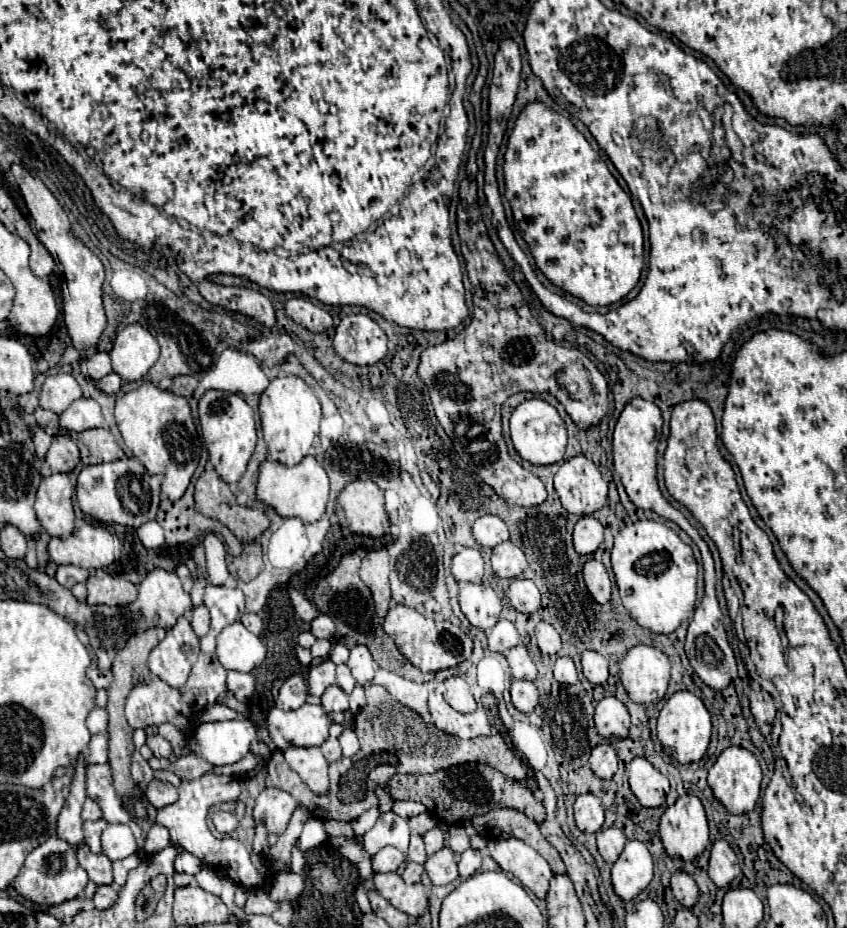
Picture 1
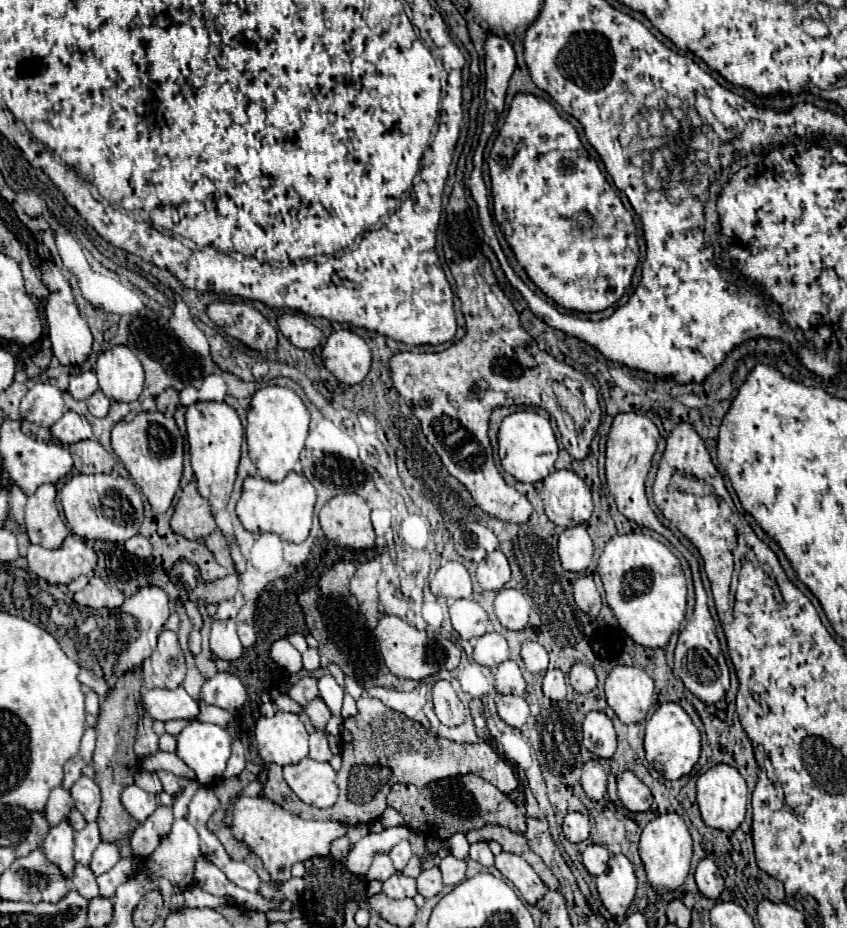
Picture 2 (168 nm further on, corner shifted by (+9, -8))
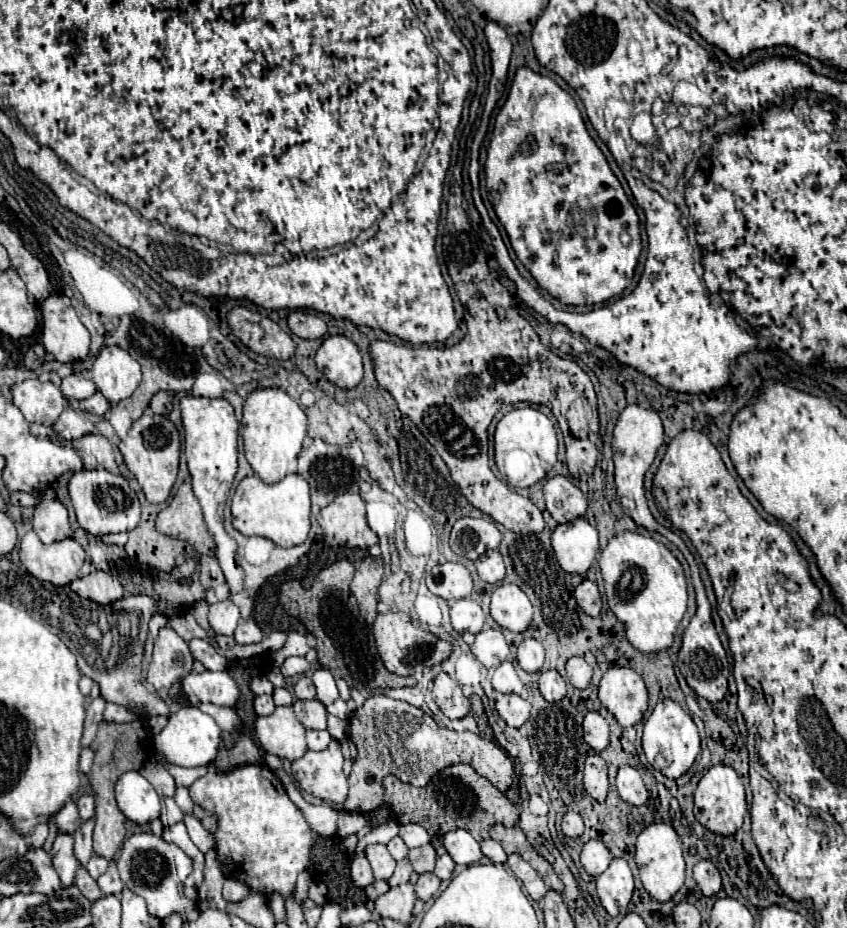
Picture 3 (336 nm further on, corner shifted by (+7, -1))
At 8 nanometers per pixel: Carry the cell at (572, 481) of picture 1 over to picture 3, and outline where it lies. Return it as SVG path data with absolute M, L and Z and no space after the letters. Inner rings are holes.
M556 475L544 485L546 509L558 523L570 523L586 513L588 501L584 493L566 477Z

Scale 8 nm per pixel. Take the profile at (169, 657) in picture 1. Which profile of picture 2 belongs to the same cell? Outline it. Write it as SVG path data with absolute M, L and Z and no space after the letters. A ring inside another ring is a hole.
M162 630L158 636L156 650L142 664L144 686L174 690L182 684L184 674L186 662L182 648L178 644L178 634L172 630Z

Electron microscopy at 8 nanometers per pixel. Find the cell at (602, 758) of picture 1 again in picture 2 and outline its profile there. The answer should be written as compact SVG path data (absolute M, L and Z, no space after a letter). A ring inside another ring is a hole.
M588 760L584 764L580 784L588 794L588 798L602 800L602 796L606 794L606 778L608 778L608 770L606 766L602 766L600 760Z

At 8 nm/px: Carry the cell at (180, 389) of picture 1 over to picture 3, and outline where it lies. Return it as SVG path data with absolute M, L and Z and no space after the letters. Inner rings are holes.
M158 391L150 401L150 409L158 415L168 415L172 411L172 399L168 397L166 391Z

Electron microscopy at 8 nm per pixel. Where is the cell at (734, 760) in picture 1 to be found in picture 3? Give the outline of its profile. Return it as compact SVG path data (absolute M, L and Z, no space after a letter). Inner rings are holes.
M714 765L710 767L704 777L700 779L696 791L694 791L694 817L712 833L730 837L734 835L744 821L744 815L748 813L746 807L746 795L744 795L744 785L736 771L728 765Z

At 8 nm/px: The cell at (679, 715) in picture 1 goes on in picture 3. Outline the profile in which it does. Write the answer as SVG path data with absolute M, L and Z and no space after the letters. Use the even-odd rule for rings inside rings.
M672 699L660 701L654 711L650 713L648 721L644 723L644 735L642 735L642 749L646 759L660 769L662 775L666 775L668 779L678 779L680 775L684 775L696 755L700 753L700 737L698 737L698 727L694 725L692 717Z

